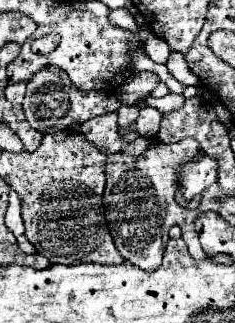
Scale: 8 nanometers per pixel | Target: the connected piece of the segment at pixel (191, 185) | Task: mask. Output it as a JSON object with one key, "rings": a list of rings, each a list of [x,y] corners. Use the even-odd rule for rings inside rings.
{"rings":[[[201,157],[199,161],[187,161],[181,167],[179,183],[183,187],[183,195],[189,201],[193,195],[203,193],[207,187],[217,183],[217,169],[219,161],[215,157]]]}

